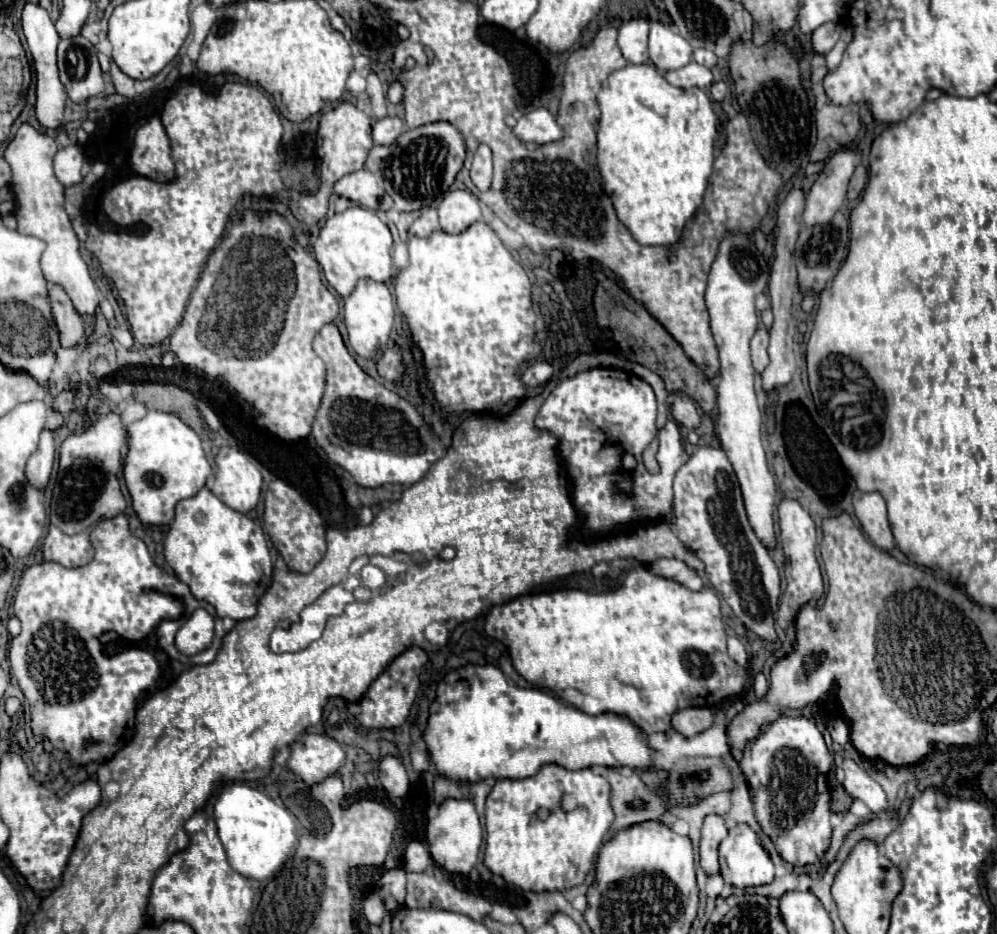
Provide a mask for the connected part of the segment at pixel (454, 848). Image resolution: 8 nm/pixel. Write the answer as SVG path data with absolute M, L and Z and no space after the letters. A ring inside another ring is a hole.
M445 800L439 806L437 816L427 826L427 844L433 860L453 874L469 874L473 870L481 842L481 822L475 812L475 806L469 800Z

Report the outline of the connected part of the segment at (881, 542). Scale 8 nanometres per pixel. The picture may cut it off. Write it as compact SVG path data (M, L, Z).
M855 490L853 496L853 508L855 516L859 518L863 532L871 538L871 542L883 550L895 548L893 532L889 528L887 520L887 508L885 500L881 498L879 492L859 492Z

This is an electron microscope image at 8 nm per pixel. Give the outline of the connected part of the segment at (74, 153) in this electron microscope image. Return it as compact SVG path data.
M69 144L57 150L53 166L55 166L55 176L59 182L69 188L73 184L79 184L83 180L81 176L81 164L83 164L83 152L79 144Z

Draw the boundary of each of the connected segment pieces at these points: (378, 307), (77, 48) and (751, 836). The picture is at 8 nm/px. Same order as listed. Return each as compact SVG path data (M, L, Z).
M363 278L355 286L353 294L345 298L345 326L347 326L347 334L351 336L351 348L363 358L373 358L377 350L387 344L393 328L393 318L395 318L393 296L389 288L381 282Z
M75 36L71 40L61 40L57 62L61 82L71 102L83 104L105 90L105 78L97 60L97 50L87 38Z
M737 824L729 830L719 846L719 862L721 876L731 886L763 886L775 876L769 852L747 824Z

